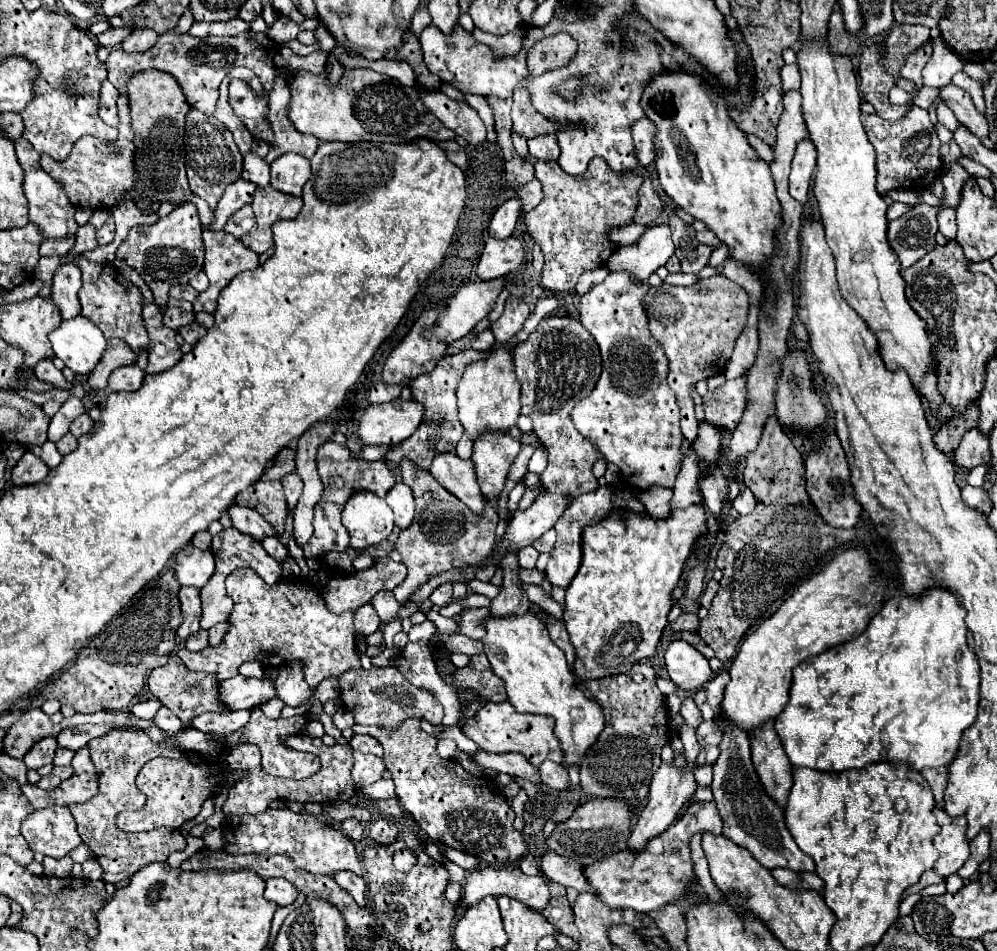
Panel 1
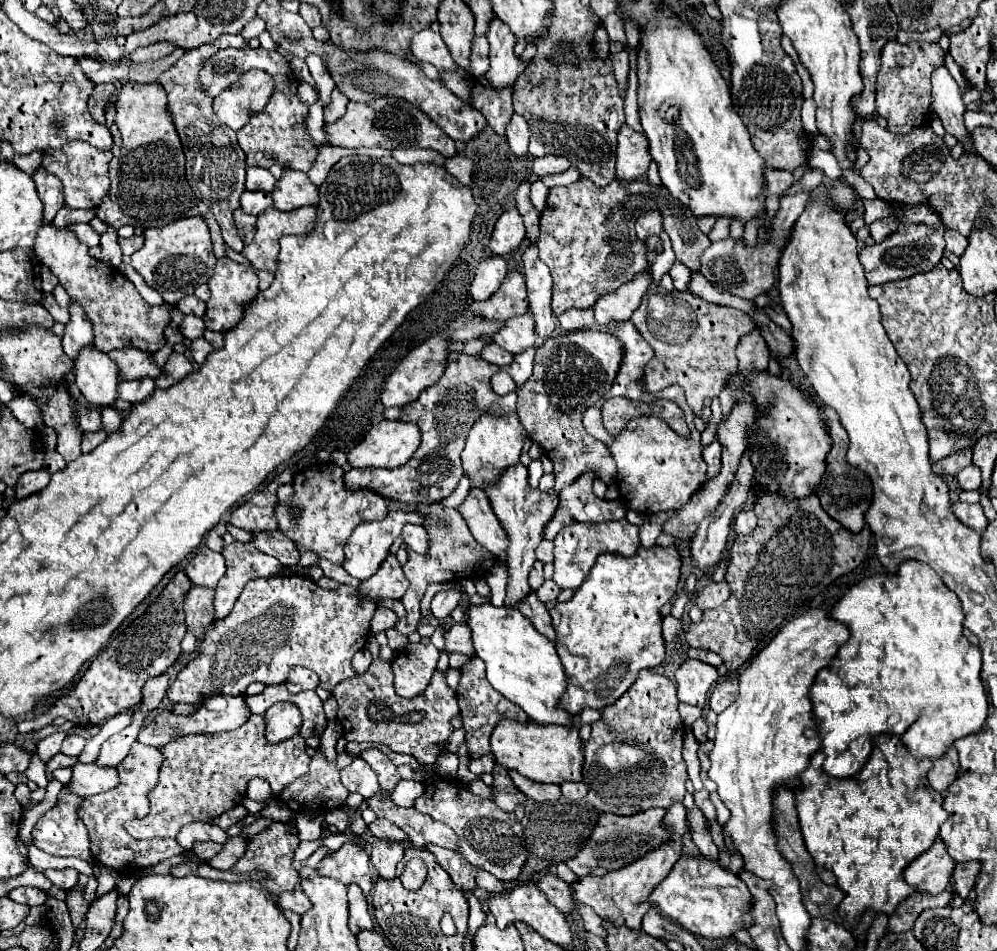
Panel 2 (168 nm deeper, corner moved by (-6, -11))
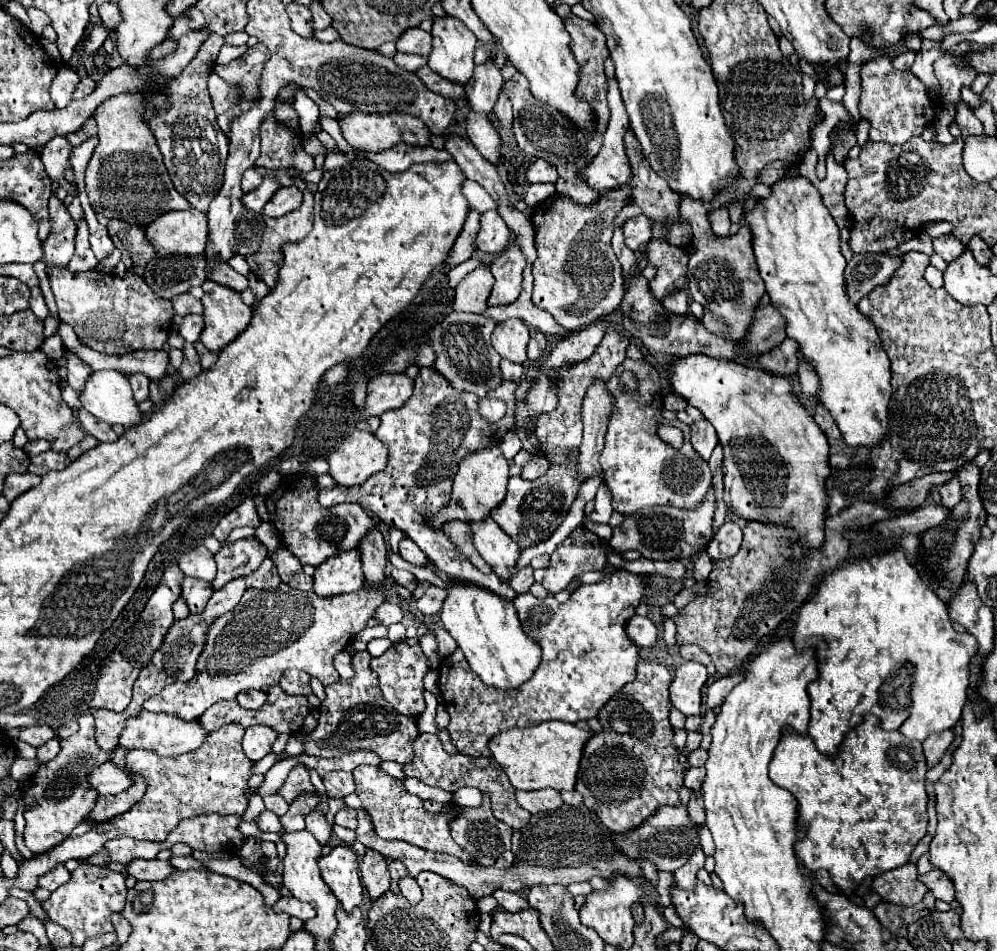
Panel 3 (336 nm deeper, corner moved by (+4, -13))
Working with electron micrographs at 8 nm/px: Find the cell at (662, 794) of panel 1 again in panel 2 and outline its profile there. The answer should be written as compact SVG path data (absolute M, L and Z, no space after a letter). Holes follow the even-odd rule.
M675 803L667 809L665 815L665 825L669 827L669 831L673 833L671 843L665 843L665 847L659 847L657 851L651 851L649 855L645 855L643 859L637 859L637 863L625 865L617 871L611 871L603 877L593 877L593 875L585 875L579 879L579 883L573 885L573 893L575 893L575 901L589 905L595 909L595 913L613 923L613 927L629 927L633 931L641 929L641 919L643 915L653 907L653 903L649 901L649 895L653 893L653 889L669 875L671 867L675 865L677 857L681 855L681 835L687 829L687 821L685 821L687 809L683 803Z

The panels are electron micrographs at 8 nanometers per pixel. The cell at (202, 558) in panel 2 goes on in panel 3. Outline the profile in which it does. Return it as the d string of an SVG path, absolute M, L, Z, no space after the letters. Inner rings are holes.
M203 545L187 551L179 559L179 569L187 577L195 577L195 579L203 579L203 581L213 581L215 571L217 571L215 561L213 561L213 553L209 549L205 549Z

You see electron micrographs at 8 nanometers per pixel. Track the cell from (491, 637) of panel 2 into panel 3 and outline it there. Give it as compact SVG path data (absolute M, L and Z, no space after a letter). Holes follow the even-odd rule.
M455 583L447 591L447 599L441 607L441 621L449 635L457 641L457 647L463 651L469 667L489 687L497 687L501 691L519 689L539 667L541 649L537 641L533 641L521 629L513 603L495 593L475 585Z

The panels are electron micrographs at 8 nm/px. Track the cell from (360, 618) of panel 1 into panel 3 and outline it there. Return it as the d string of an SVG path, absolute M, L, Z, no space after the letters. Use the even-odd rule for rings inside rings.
M383 603L377 611L375 611L375 615L373 615L373 619L377 619L381 625L393 625L393 623L399 623L401 619L403 619L403 613L401 613L401 607L399 605L393 605L393 603Z

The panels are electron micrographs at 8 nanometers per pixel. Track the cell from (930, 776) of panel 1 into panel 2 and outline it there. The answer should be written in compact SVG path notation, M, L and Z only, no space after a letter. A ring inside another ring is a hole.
M949 747L949 751L945 755L935 757L933 769L929 771L929 783L933 785L933 789L939 791L939 793L945 791L957 775L957 767L959 767L959 759L957 759L955 747Z

